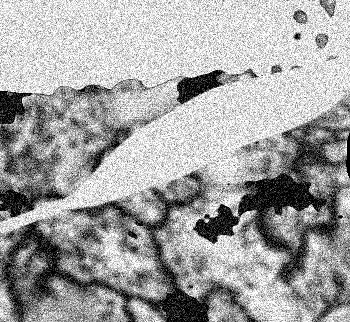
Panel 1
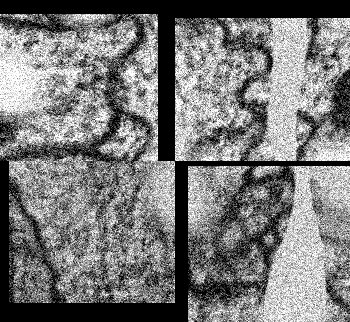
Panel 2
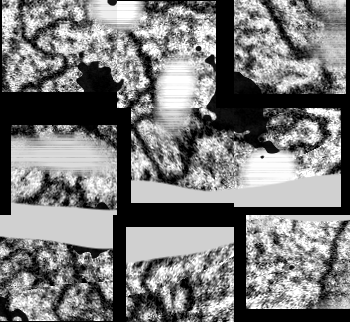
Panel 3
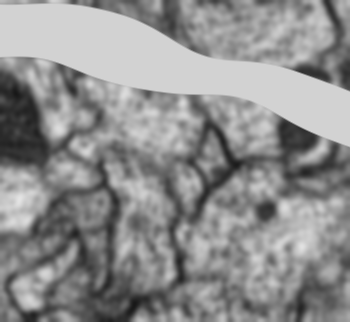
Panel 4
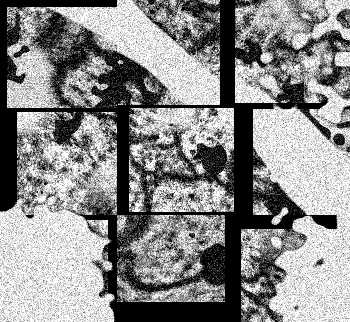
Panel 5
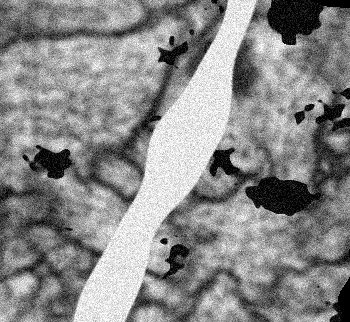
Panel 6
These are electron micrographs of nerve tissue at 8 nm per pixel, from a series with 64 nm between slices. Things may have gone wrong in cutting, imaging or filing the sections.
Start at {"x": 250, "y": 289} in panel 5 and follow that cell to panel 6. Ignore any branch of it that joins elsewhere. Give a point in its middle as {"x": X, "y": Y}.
{"x": 340, "y": 141}

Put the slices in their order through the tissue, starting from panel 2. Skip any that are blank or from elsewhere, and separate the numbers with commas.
2, 6, 3, 1, 4, 5

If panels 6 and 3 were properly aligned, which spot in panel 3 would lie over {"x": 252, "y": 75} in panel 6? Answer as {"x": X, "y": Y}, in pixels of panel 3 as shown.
{"x": 271, "y": 83}

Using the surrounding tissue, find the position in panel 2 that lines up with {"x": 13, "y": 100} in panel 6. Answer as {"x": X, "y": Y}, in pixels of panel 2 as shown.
{"x": 96, "y": 260}

